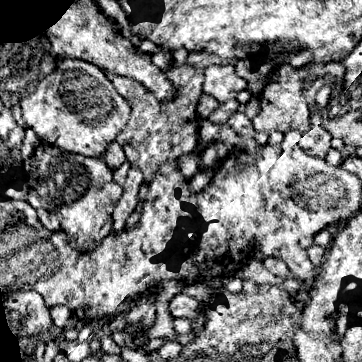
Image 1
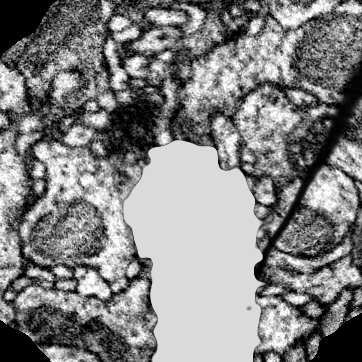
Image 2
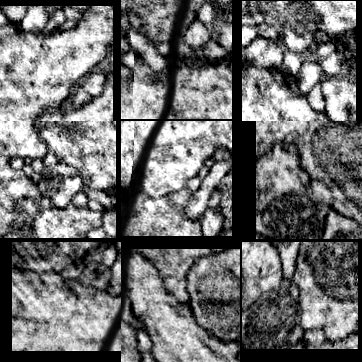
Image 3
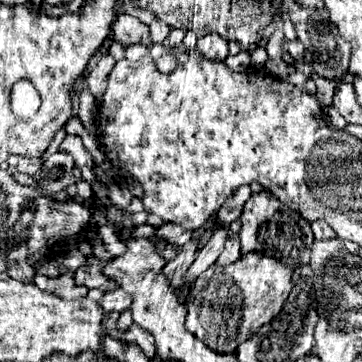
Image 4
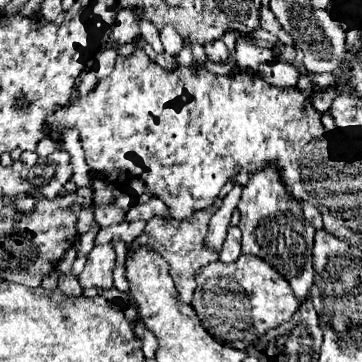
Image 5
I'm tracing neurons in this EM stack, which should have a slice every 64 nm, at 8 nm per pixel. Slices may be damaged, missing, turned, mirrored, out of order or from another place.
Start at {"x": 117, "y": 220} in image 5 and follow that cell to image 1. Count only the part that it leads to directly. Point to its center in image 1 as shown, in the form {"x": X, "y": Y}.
{"x": 239, "y": 122}

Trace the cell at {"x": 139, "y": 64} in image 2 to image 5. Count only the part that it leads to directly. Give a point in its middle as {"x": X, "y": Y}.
{"x": 218, "y": 53}

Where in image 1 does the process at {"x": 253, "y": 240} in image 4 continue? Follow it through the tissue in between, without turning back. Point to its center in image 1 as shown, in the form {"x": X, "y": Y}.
{"x": 83, "y": 193}

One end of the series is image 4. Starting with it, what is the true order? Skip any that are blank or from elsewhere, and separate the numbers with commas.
4, 5, 3, 1, 2

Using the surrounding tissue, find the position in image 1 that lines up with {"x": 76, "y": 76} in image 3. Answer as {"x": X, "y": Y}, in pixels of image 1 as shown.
{"x": 330, "y": 253}

